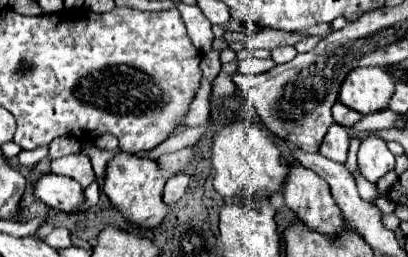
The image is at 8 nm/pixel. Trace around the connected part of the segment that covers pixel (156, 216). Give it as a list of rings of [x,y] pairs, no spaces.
[[[120,150],[106,168],[106,176],[104,176],[104,192],[110,198],[110,202],[134,224],[144,226],[144,228],[154,228],[162,222],[162,218],[166,216],[168,208],[162,202],[162,188],[164,188],[166,180],[160,174],[160,168],[154,160],[150,158],[142,158],[138,154],[130,154]]]

